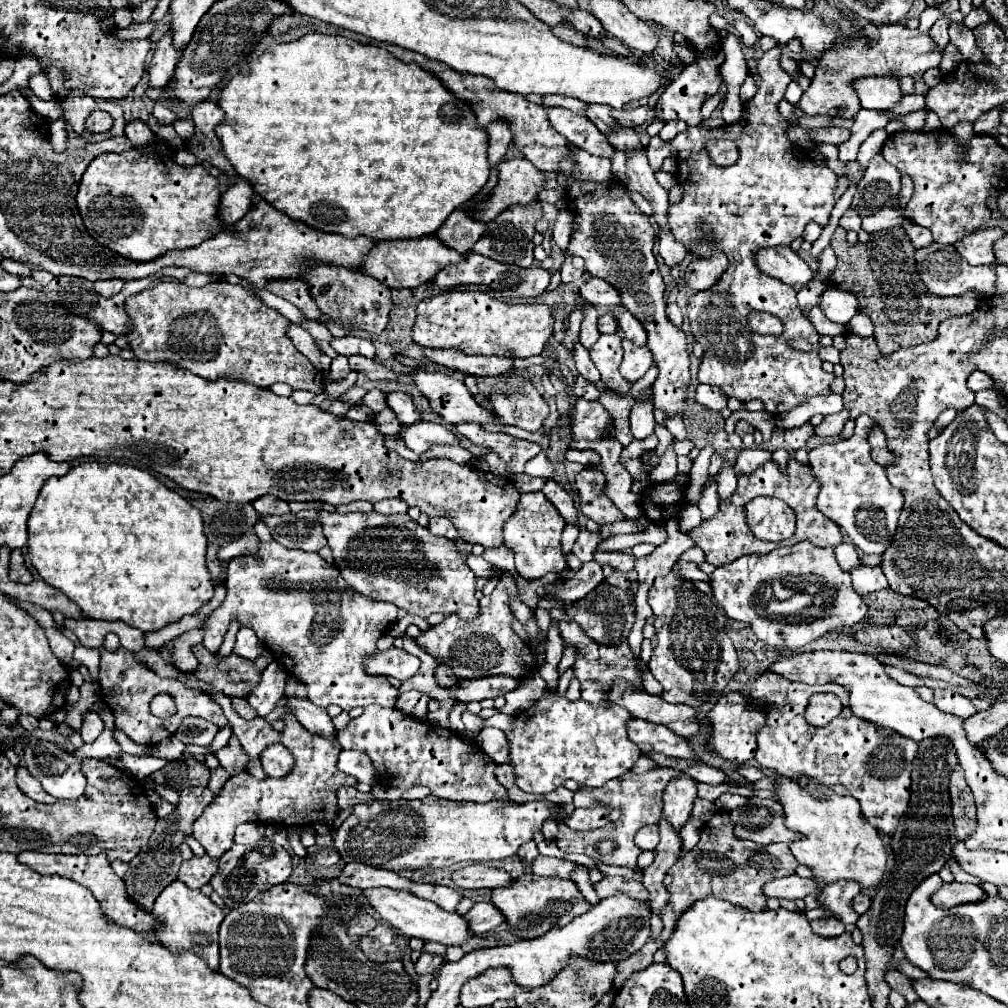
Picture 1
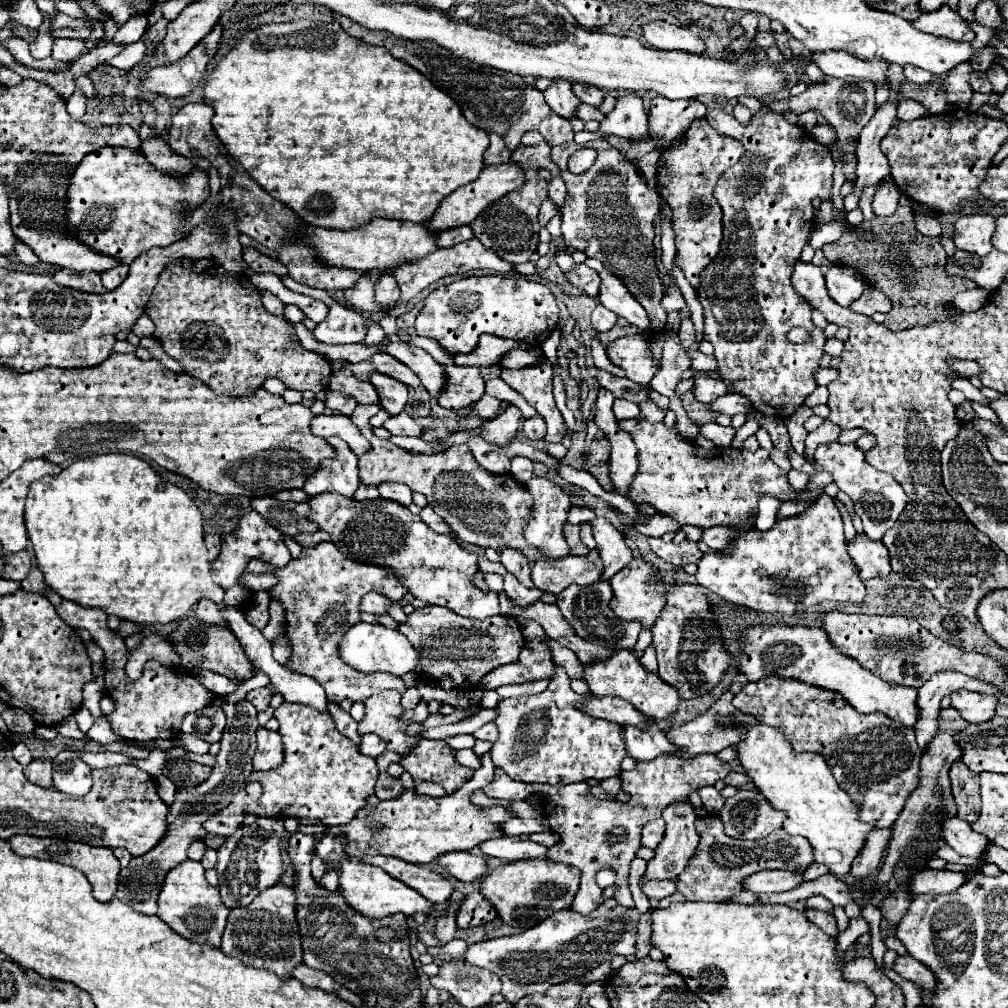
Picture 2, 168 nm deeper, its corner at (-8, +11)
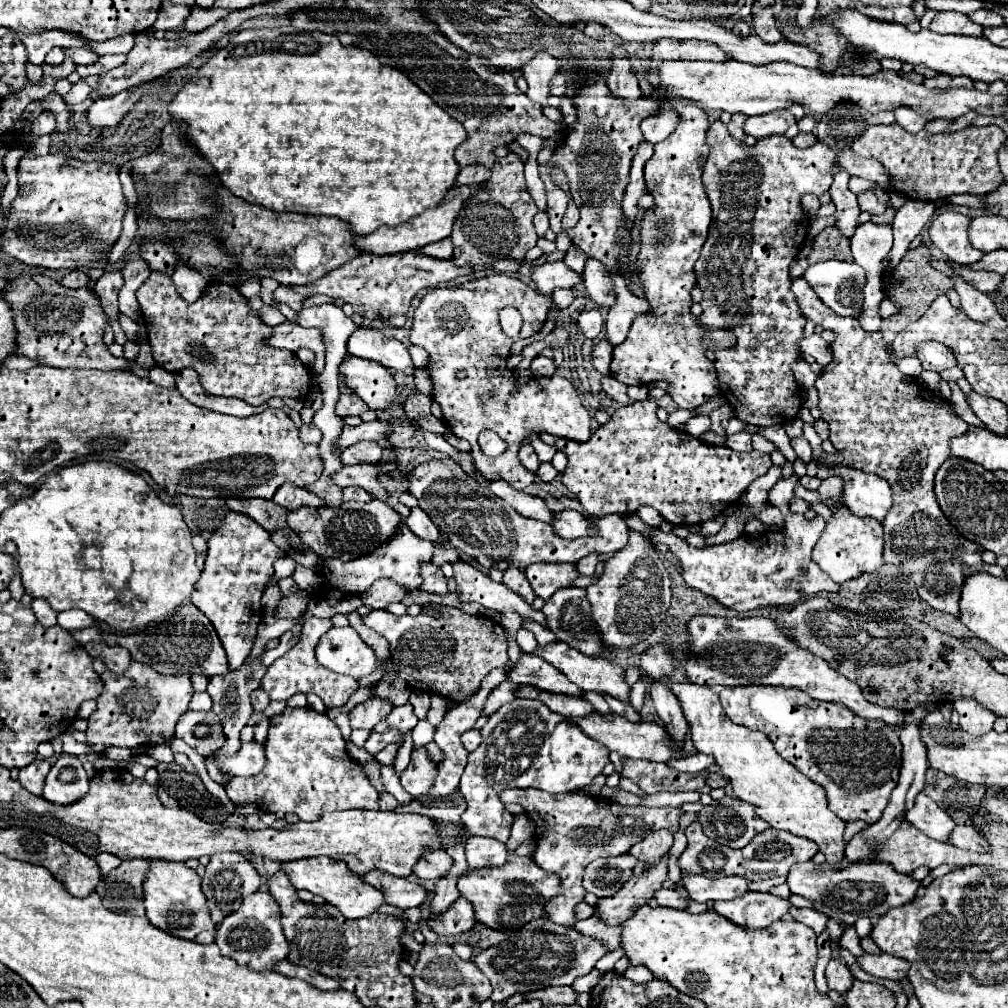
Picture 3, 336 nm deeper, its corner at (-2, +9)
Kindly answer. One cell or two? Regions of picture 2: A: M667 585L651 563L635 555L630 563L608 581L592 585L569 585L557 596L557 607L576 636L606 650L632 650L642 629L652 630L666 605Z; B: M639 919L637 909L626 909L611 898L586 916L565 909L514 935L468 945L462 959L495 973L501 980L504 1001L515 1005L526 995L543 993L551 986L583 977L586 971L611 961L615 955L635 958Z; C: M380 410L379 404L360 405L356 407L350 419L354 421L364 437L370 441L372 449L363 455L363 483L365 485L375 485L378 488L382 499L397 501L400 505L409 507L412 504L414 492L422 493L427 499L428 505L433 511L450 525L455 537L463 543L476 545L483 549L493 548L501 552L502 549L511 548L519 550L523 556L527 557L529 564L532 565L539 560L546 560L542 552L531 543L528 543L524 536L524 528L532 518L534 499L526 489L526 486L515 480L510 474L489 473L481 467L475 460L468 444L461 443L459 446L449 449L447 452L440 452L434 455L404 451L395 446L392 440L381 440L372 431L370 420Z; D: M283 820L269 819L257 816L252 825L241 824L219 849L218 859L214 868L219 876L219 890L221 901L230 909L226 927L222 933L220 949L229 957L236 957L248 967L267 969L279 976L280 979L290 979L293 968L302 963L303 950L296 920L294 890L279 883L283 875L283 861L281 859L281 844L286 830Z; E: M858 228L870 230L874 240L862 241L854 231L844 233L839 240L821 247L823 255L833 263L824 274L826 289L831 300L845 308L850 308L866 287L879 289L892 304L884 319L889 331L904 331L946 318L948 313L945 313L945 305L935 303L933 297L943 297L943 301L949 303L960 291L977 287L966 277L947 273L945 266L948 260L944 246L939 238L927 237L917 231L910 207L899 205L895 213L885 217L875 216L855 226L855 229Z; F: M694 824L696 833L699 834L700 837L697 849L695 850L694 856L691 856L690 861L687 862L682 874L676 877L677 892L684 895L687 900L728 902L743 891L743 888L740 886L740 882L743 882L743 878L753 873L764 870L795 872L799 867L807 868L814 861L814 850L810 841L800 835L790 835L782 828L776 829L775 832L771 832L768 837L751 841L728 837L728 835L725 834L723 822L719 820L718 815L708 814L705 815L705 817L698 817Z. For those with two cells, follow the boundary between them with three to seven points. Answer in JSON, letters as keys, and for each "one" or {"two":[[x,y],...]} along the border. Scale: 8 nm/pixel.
{"A":{"two":[[608,582],[611,590],[609,608],[622,620],[636,622],[642,628]]},"B":"one","C":{"two":[[376,486],[380,482],[396,481],[405,484],[413,492]]},"D":{"two":[[278,883],[267,886],[244,906],[235,906],[230,909]]},"E":{"two":[[833,264],[851,266],[864,278],[868,285]]},"F":"one"}

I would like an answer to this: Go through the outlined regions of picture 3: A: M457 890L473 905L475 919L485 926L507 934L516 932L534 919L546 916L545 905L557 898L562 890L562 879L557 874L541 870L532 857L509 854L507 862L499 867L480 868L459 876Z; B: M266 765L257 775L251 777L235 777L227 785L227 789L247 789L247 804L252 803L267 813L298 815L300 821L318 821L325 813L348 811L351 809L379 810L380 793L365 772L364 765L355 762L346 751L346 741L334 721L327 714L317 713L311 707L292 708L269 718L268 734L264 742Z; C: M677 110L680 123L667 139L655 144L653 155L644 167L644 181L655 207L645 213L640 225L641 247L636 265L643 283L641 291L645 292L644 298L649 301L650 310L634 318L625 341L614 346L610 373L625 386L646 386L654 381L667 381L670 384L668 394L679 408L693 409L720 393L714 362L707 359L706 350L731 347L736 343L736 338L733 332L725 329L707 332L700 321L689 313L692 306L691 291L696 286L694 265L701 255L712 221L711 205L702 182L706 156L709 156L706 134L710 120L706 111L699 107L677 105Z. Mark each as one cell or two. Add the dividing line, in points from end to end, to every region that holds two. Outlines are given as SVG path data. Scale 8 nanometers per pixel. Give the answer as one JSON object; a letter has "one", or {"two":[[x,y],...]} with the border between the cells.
{"A":"one","B":"one","C":"one"}

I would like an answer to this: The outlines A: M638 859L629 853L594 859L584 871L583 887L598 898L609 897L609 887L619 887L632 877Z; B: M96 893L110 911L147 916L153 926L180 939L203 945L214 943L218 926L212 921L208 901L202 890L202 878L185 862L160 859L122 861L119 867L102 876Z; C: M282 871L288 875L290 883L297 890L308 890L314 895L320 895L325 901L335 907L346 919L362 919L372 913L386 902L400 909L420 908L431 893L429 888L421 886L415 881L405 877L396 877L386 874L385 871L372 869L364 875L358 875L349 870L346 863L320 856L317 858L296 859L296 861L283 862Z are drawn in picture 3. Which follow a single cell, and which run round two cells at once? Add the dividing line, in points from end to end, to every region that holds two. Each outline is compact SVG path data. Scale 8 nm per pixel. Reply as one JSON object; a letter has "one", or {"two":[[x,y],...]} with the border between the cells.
{"A":"one","B":{"two":[[152,860],[142,883],[146,915]]},"C":{"two":[[364,875],[362,878],[367,883],[375,886],[384,895],[386,901]]}}

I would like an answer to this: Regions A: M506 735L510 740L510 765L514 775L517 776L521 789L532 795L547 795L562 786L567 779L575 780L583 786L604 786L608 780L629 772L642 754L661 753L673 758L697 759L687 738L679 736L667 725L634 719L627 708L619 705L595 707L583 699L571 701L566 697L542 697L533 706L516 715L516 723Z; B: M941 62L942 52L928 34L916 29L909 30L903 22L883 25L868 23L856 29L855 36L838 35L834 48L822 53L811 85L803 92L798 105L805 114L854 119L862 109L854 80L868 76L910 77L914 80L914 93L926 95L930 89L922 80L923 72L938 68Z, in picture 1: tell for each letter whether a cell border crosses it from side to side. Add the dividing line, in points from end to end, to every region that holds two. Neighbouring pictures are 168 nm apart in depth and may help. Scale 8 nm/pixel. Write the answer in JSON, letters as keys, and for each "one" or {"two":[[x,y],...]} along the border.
{"A":{"two":[[633,718],[628,724],[627,734],[643,753]]},"B":"one"}

